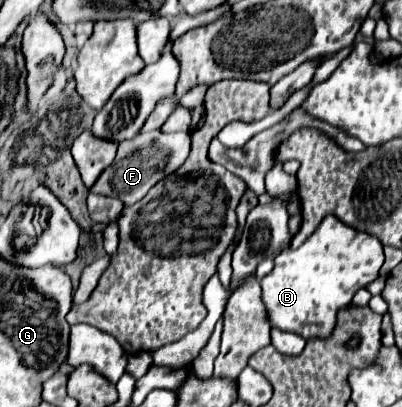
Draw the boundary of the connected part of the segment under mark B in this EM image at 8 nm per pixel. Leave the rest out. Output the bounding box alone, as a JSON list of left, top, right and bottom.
[261,216,383,340]

